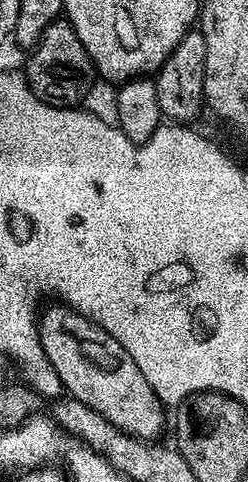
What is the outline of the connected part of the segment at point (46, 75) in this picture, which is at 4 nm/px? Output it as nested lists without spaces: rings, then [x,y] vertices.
[[[62,16],[55,19],[43,32],[43,36],[32,47],[29,63],[23,66],[23,73],[29,79],[29,86],[43,100],[52,106],[77,108],[89,94],[93,86],[95,71],[91,56],[87,56],[87,48],[83,48],[83,40],[69,23],[69,19]]]

